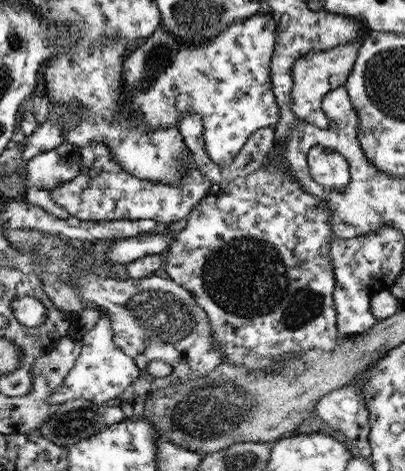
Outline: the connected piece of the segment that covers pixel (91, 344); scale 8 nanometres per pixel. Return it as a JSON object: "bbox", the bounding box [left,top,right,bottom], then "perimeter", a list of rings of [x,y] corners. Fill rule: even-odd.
{"bbox":[49,311,139,404],"perimeter":[[[100,311],[101,316],[90,332],[82,338],[81,353],[67,373],[63,386],[59,391],[49,396],[49,403],[64,404],[75,400],[85,400],[90,403],[105,403],[105,401],[117,402],[121,393],[127,387],[131,387],[135,379],[139,377],[139,367],[135,365],[133,358],[125,355],[115,343],[111,329],[111,320],[107,311]]]}

